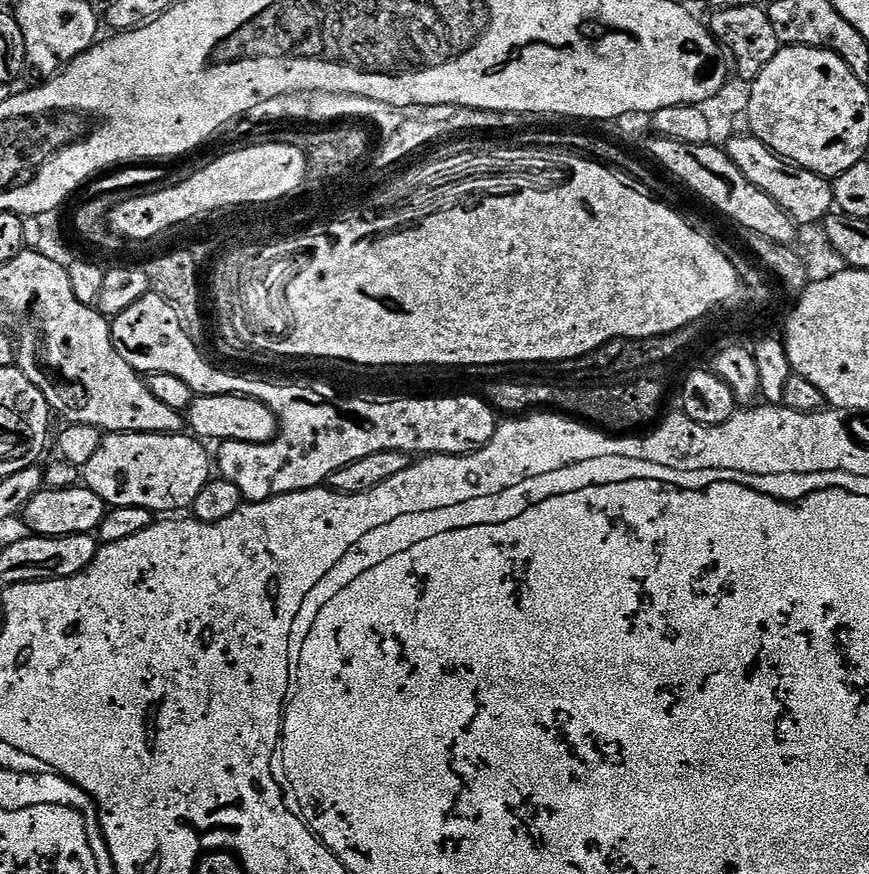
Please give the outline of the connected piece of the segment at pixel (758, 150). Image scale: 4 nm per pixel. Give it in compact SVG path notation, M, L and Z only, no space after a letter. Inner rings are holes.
M751 134L734 135L727 143L726 151L734 166L738 166L738 170L742 170L742 174L746 174L746 178L758 186L758 190L770 194L770 198L774 198L774 202L778 202L778 206L782 206L784 213L796 221L797 225L819 225L833 211L832 186L825 177L783 160L758 137Z

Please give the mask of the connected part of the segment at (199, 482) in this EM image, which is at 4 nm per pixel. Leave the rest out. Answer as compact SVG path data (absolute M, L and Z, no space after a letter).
M114 432L105 435L100 441L98 450L94 454L94 458L90 458L90 462L83 465L82 468L82 480L83 483L90 490L94 490L94 494L98 494L98 498L104 500L105 505L114 508L125 508L126 506L138 506L139 508L145 508L150 510L154 514L180 514L183 510L191 509L192 504L198 498L198 494L202 494L202 486L206 486L209 482L210 477L214 472L214 464L208 461L208 452L204 448L205 445L201 443L197 437L191 434L165 434L162 432Z

